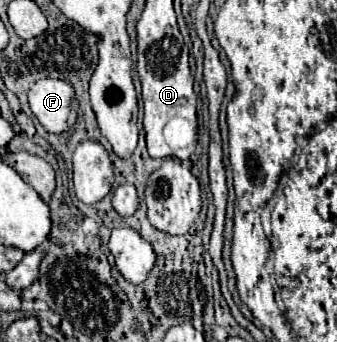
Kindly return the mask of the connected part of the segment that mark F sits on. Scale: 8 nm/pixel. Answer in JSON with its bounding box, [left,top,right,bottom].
[29,79,79,133]

